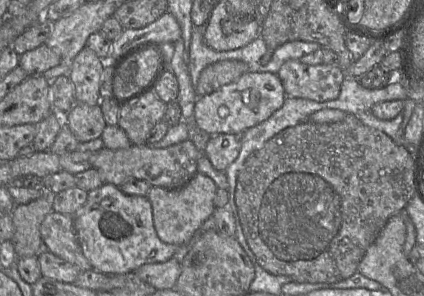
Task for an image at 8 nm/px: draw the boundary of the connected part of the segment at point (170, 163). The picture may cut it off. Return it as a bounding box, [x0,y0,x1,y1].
[89,140,201,189]

